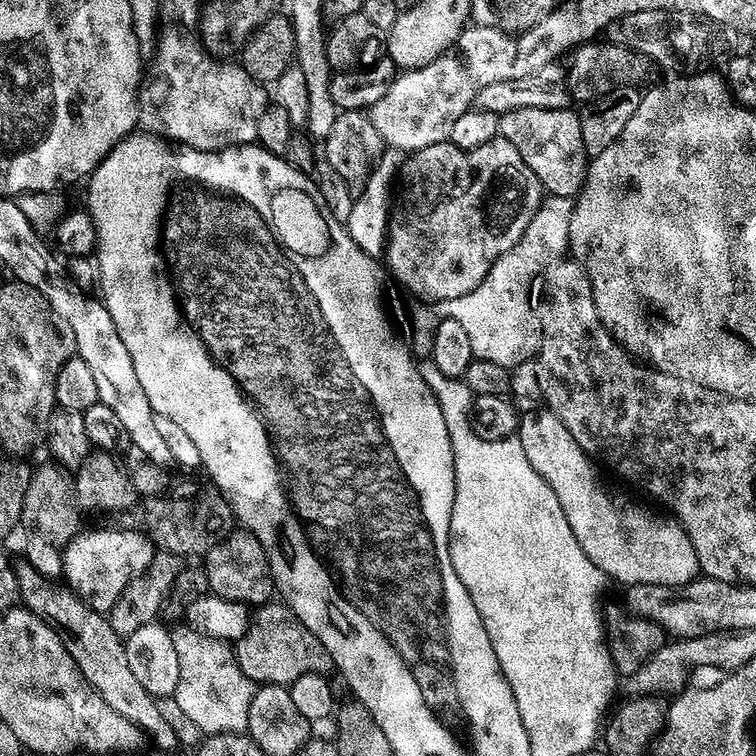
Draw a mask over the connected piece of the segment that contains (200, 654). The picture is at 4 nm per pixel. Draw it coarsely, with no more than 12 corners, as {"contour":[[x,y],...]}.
{"contour":[[172,632],[174,701],[204,734],[243,733],[254,681],[233,645]]}

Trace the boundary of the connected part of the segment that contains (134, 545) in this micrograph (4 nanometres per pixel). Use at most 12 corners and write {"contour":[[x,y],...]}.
{"contour":[[115,526],[64,547],[63,579],[108,613],[154,545]]}

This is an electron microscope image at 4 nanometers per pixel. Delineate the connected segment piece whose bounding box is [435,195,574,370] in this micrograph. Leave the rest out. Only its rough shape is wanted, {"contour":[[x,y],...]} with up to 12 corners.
{"contour":[[545,195],[522,238],[462,298],[435,305],[475,359],[539,353],[532,285],[569,251],[571,196]]}

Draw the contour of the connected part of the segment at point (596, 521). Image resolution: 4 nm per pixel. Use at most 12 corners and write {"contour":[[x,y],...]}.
{"contour":[[562,418],[518,435],[578,546],[609,581],[681,588],[684,527],[611,492]]}

